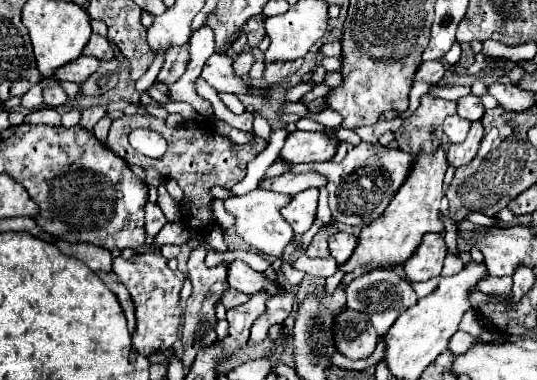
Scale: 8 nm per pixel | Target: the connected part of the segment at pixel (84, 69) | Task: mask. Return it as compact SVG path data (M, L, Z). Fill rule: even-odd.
M79 56L73 64L65 66L63 70L59 70L59 74L55 74L55 78L67 80L67 82L79 82L79 84L83 84L97 68L99 68L99 60L97 60L97 58Z

